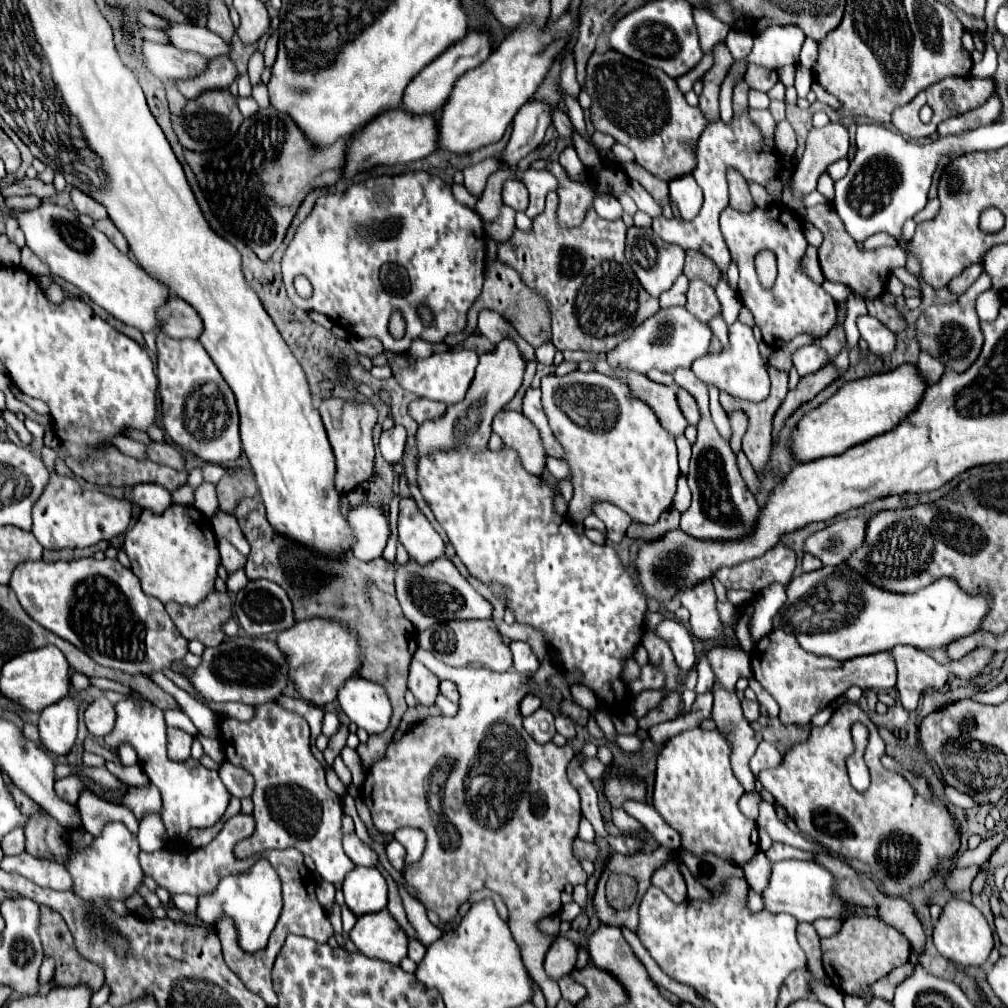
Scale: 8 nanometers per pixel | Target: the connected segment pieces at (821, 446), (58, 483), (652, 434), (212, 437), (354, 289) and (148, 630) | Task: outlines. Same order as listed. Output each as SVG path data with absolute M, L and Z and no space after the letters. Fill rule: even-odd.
M901 364L899 368L865 376L853 382L845 382L831 398L827 398L821 406L805 414L791 432L789 452L795 462L811 462L817 458L841 454L847 448L861 444L889 428L897 426L901 416L907 416L921 400L921 392L925 392L925 382L919 376L917 366Z
M51 474L51 480L33 506L33 536L47 550L63 548L87 548L101 540L113 540L121 536L131 522L131 502L117 500L99 490L83 492L79 484L67 476Z
M571 372L567 376L545 376L541 380L543 390L543 408L549 416L551 430L561 442L565 454L563 460L571 470L573 498L569 502L569 512L575 520L581 520L591 512L591 502L607 500L621 510L625 510L633 520L645 524L657 522L657 516L671 506L675 496L675 484L679 478L677 466L677 448L675 438L661 426L653 408L631 394L631 388L625 380L605 376L599 372Z
M161 332L157 336L157 378L161 398L161 422L167 436L205 462L233 464L241 456L239 410L233 390L199 340L177 340Z
M407 172L407 174L401 174L401 176L379 176L379 178L369 178L369 180L361 182L361 184L353 184L353 186L349 186L345 192L335 192L335 194L327 194L327 196L319 198L317 204L315 204L315 208L313 208L313 212L311 212L311 214L301 222L301 226L295 230L295 236L293 236L293 240L289 242L289 246L287 246L285 254L283 254L281 268L283 268L283 282L285 282L285 288L287 288L287 296L291 298L291 302L293 302L297 308L301 308L301 310L305 310L305 312L311 312L311 310L321 312L321 314L329 316L333 322L337 322L339 326L347 328L347 332L349 332L351 336L359 336L359 338L379 338L385 350L397 352L397 354L405 354L415 338L421 338L421 340L427 340L427 342L443 342L447 334L457 334L457 332L461 332L461 330L465 328L465 324L467 324L467 312L469 312L469 308L475 304L475 300L479 298L481 288L483 288L483 272L485 272L485 232L483 232L483 224L481 224L479 214L477 214L475 210L471 210L471 208L467 208L467 206L455 202L455 198L453 198L453 194L451 194L451 186L445 184L441 178L431 176L431 174L427 174L427 172ZM385 262L401 264L401 266L407 270L409 278L411 278L411 290L409 290L409 294L405 294L405 296L389 296L389 294L385 292L385 288L381 286L381 280L379 280L379 268L381 268ZM297 274L305 274L305 276L309 278L309 282L313 284L313 296L311 296L309 300L301 298L301 296L295 292L295 288L293 288L293 278L295 278ZM419 306L427 306L427 308L433 312L433 322L431 322L429 326L427 326L427 324L421 320L421 316L417 314L417 308L419 308ZM395 310L399 310L401 316L403 316L403 320L405 320L405 336L399 338L399 340L393 338L391 332L389 332L389 320L391 320L391 316L393 316Z
M79 558L57 562L25 562L17 566L9 586L15 590L19 604L33 620L37 620L59 638L71 642L81 652L89 654L101 666L115 668L131 676L151 676L153 672L173 668L173 662L181 662L189 652L189 642L177 632L169 614L165 612L165 606L157 598L147 596L131 568L125 568L119 560Z

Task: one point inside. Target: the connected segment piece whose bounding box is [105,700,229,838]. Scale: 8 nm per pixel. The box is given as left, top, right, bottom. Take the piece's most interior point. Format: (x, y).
(193, 797)

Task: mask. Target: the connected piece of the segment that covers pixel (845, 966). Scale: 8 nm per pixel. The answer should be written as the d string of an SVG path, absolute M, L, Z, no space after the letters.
M863 916L847 918L835 936L821 940L821 950L823 966L831 984L845 994L855 994L871 1000L871 986L879 978L887 976L893 968L909 962L911 944L899 930L885 924L883 920L875 916Z

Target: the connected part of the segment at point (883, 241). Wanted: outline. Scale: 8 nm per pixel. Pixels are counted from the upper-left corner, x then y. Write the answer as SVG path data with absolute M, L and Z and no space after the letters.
M879 232L879 234L869 236L863 244L865 244L865 248L867 248L867 250L873 250L873 248L879 248L879 246L893 246L893 244L897 244L897 242L895 242L887 232L885 232L885 234L881 234L881 232Z

